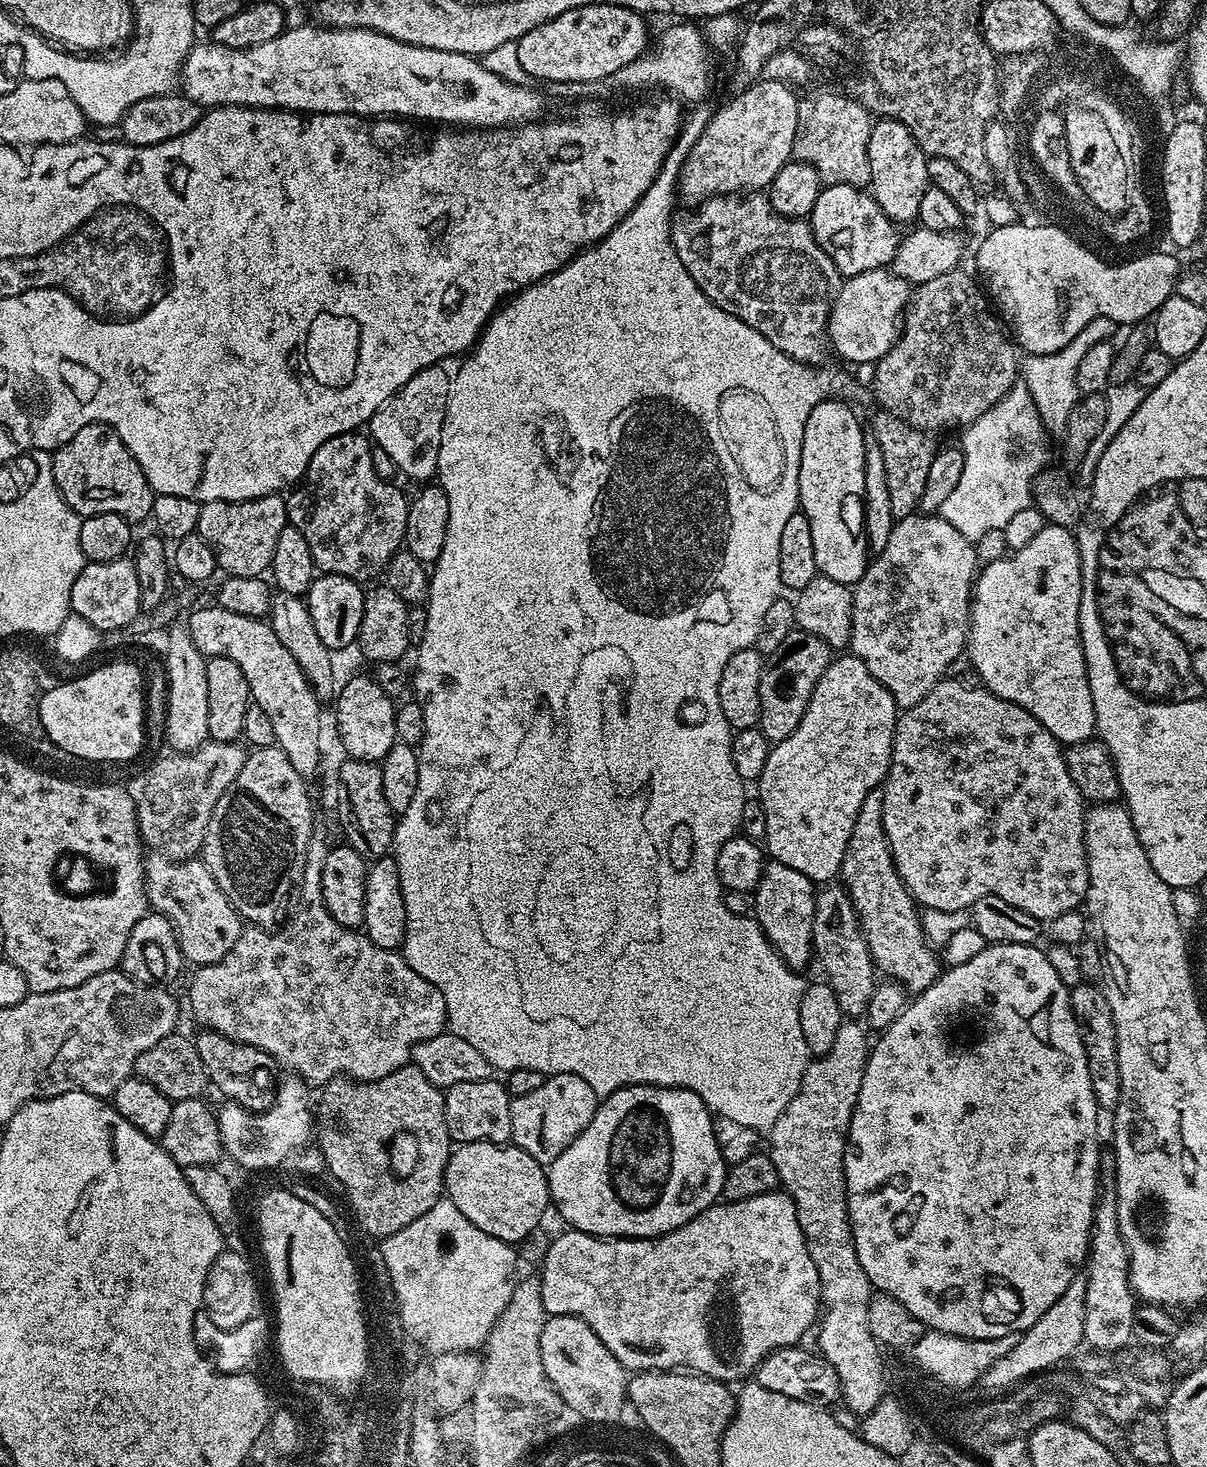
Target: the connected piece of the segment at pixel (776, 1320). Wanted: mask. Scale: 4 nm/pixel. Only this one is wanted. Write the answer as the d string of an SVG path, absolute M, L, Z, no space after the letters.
M783 1190L775 1192L763 1192L762 1194L754 1194L754 1198L746 1198L745 1200L729 1200L727 1202L717 1202L711 1208L707 1208L704 1212L694 1217L690 1222L686 1222L682 1227L668 1232L665 1236L654 1236L651 1238L605 1238L603 1236L591 1236L588 1232L578 1232L569 1230L561 1232L555 1237L556 1240L551 1245L547 1245L542 1261L542 1269L539 1273L540 1285L542 1286L542 1302L549 1316L577 1316L582 1322L586 1322L590 1326L590 1330L594 1330L594 1334L598 1334L598 1338L602 1338L602 1342L606 1346L606 1350L610 1350L610 1354L614 1354L614 1358L618 1358L618 1362L622 1367L628 1369L629 1373L638 1372L666 1372L669 1370L687 1370L697 1376L708 1376L711 1380L723 1380L725 1382L733 1382L732 1380L743 1381L745 1378L751 1377L757 1366L765 1360L774 1350L779 1348L790 1348L801 1343L800 1340L808 1331L813 1331L814 1325L817 1323L818 1317L822 1312L820 1303L820 1279L818 1278L818 1270L814 1266L814 1258L810 1258L810 1250L806 1246L806 1238L802 1234L802 1226L798 1222L798 1214L794 1202L788 1197L788 1193Z

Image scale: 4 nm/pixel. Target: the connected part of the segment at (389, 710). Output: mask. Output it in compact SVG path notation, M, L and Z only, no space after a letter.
M371 675L356 676L353 680L341 683L336 704L336 732L340 735L340 744L348 751L347 755L354 760L370 760L379 762L390 750L390 746L397 743L394 730L394 718L397 705L393 697L382 690Z

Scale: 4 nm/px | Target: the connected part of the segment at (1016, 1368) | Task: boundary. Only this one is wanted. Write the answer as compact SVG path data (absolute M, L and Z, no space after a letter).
M1084 1274L1076 1275L1070 1282L1070 1286L1066 1286L1066 1290L1062 1290L1062 1298L1058 1298L1058 1302L1054 1302L1054 1306L1050 1306L1050 1310L1046 1310L1046 1314L1042 1314L1042 1318L1038 1318L1038 1322L1034 1322L1034 1326L1030 1326L1022 1333L1018 1346L1014 1346L1014 1350L1010 1350L1010 1354L1006 1354L1006 1358L999 1360L994 1367L986 1370L982 1381L983 1387L1011 1389L1025 1379L1023 1376L1030 1375L1032 1368L1036 1372L1042 1371L1043 1368L1048 1370L1059 1365L1061 1363L1059 1360L1074 1355L1076 1347L1085 1343L1083 1310L1086 1284L1087 1278Z

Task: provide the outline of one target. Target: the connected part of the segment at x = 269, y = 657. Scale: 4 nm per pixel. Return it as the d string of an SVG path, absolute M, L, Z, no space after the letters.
M218 606L212 608L200 608L192 617L186 620L190 630L190 638L194 640L194 646L205 656L225 656L234 662L246 674L246 682L250 693L251 703L262 706L270 717L270 723L274 725L275 747L280 748L286 758L290 758L290 766L298 770L298 774L305 778L311 778L320 768L320 708L321 703L317 700L312 687L308 685L308 679L302 674L298 662L290 658L290 650L274 638L274 630L263 619L255 620L246 618L242 614L230 614L230 610L222 610Z

